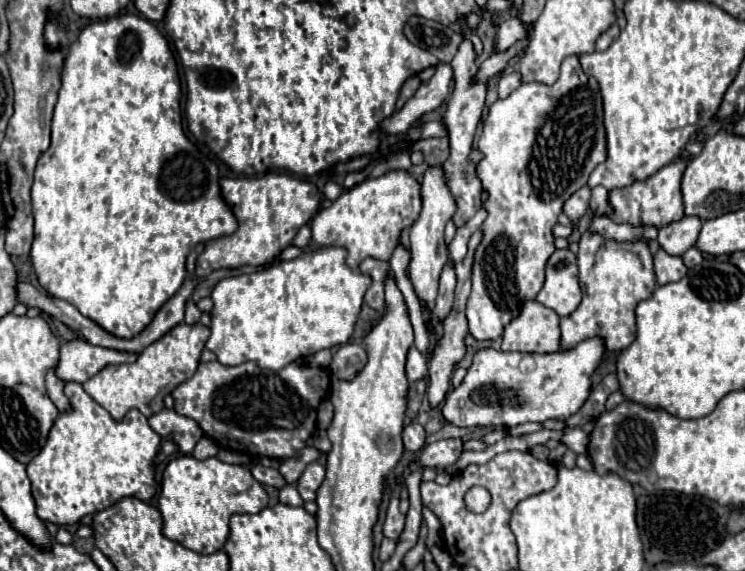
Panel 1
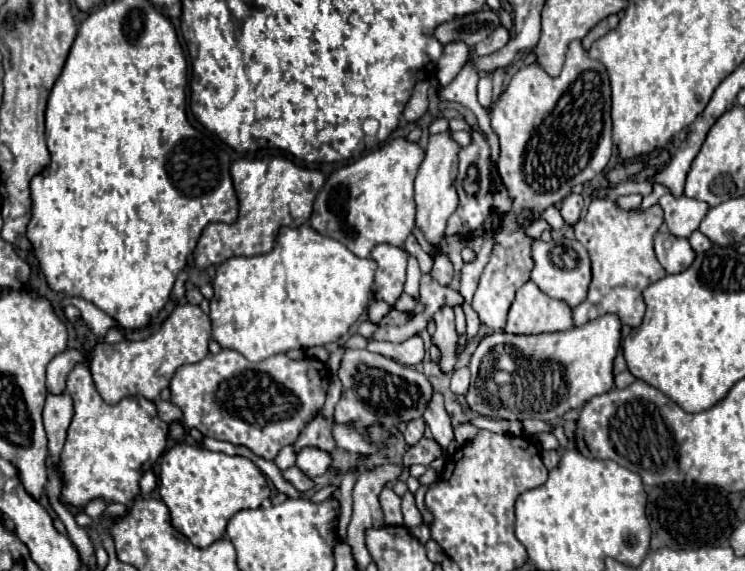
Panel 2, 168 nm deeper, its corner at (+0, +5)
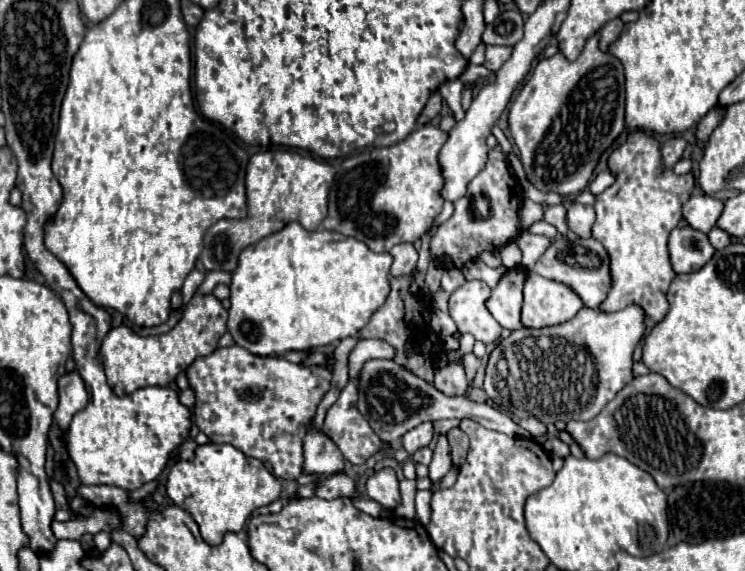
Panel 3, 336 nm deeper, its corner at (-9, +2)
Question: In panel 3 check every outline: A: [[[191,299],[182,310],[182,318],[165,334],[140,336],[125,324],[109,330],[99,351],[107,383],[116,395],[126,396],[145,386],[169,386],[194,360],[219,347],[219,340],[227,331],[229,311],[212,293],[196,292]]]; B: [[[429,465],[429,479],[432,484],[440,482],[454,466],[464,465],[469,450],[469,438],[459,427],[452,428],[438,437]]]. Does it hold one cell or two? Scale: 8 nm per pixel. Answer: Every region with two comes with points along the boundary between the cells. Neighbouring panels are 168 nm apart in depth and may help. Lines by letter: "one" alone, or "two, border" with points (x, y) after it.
A: one
B: two, border (445, 435), (449, 450), (453, 465)

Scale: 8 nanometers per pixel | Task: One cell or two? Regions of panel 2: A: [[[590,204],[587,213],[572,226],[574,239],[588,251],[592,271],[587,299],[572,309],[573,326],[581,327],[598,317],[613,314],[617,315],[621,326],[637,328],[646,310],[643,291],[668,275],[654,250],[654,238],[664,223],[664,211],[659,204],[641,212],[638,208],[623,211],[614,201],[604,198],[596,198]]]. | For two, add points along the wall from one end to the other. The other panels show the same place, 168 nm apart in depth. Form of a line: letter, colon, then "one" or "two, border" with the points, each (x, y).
A: one

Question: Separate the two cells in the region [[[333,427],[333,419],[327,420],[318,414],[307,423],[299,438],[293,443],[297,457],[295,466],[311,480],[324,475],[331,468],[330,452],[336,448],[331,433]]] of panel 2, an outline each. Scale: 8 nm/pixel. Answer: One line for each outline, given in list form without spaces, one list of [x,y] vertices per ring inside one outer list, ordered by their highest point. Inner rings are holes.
[[[321,414],[315,416],[304,429],[301,430],[299,438],[293,443],[295,454],[301,452],[305,447],[316,447],[320,451],[333,451],[336,446],[332,437],[331,428],[334,427],[334,420],[327,420]]]
[[[305,447],[300,453],[296,454],[296,457],[295,466],[311,480],[324,475],[331,468],[330,452],[320,451],[316,447]]]

